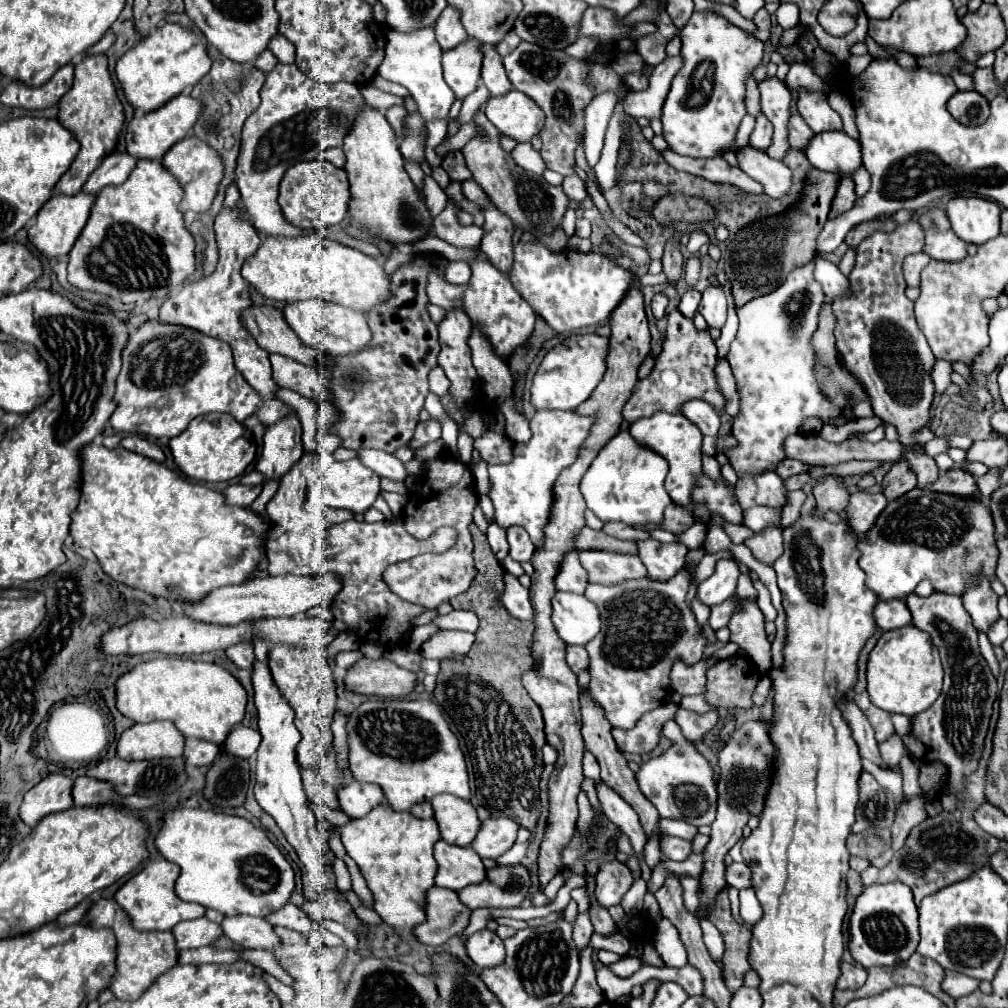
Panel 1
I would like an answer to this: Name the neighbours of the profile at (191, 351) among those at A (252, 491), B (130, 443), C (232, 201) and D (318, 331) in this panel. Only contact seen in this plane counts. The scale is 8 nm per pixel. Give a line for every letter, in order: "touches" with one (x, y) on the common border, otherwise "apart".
A: apart
B: touches (136, 434)
C: apart
D: apart

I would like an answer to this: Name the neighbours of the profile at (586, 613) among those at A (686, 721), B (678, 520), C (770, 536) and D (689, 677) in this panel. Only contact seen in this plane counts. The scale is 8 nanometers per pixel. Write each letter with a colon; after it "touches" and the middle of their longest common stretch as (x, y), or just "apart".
A: apart
B: apart
C: apart
D: apart

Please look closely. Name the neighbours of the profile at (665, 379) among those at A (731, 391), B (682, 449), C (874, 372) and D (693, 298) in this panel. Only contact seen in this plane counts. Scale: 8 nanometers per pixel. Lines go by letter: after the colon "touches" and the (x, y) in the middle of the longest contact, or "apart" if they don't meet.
A: touches (719, 385)
B: touches (656, 412)
C: apart
D: touches (684, 314)

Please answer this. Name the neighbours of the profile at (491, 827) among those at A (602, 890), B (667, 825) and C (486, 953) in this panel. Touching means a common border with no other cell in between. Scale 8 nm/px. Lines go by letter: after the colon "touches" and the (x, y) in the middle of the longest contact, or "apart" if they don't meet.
A: apart
B: apart
C: apart

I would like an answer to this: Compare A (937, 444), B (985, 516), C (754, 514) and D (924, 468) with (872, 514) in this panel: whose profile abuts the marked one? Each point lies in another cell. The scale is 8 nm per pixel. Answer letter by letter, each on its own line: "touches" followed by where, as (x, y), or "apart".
A: apart
B: touches (877, 519)
C: apart
D: apart

